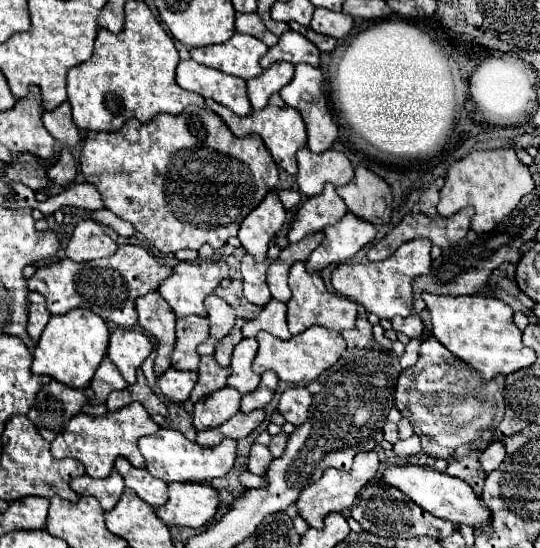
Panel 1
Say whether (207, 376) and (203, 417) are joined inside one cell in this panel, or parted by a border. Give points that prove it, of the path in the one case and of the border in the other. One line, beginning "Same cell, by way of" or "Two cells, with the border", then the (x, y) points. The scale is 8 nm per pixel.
Two cells, with the border (194, 403), (209, 396), (212, 392), (216, 392), (216, 390), (225, 388), (227, 385)

